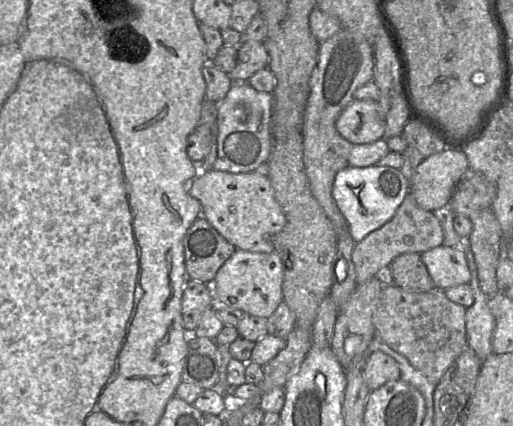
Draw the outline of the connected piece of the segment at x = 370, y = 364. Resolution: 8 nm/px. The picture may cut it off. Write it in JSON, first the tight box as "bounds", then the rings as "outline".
{"bounds":[363,350,400,391],"outline":[[[380,350],[367,355],[363,377],[371,391],[387,382],[399,380],[400,376],[399,365],[390,355]]]}

